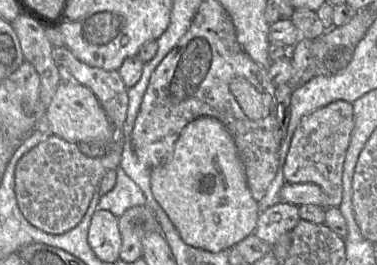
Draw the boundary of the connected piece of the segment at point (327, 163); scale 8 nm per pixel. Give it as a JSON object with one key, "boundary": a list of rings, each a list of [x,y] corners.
{"boundary":[[[344,100],[304,114],[291,139],[283,166],[284,180],[288,183],[316,184],[326,196],[326,205],[338,207],[343,192],[343,165],[353,126],[353,104]]]}

